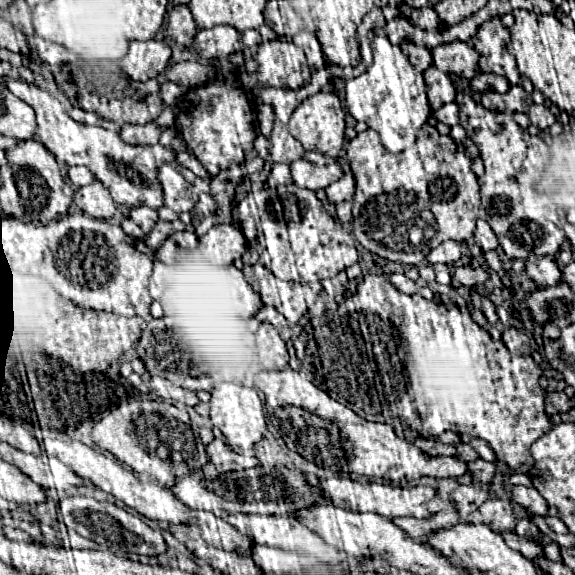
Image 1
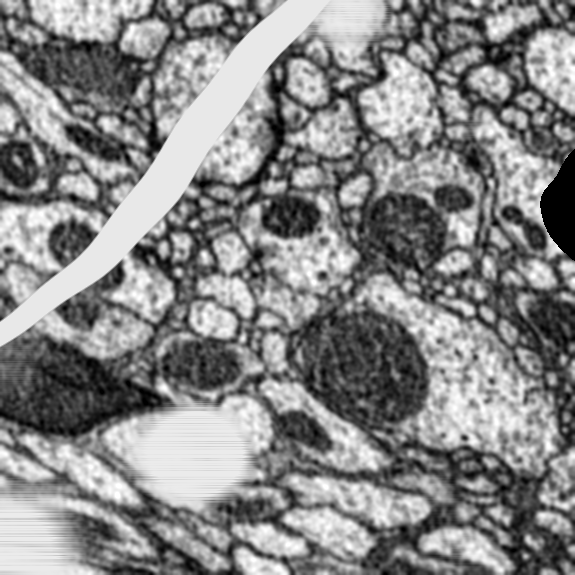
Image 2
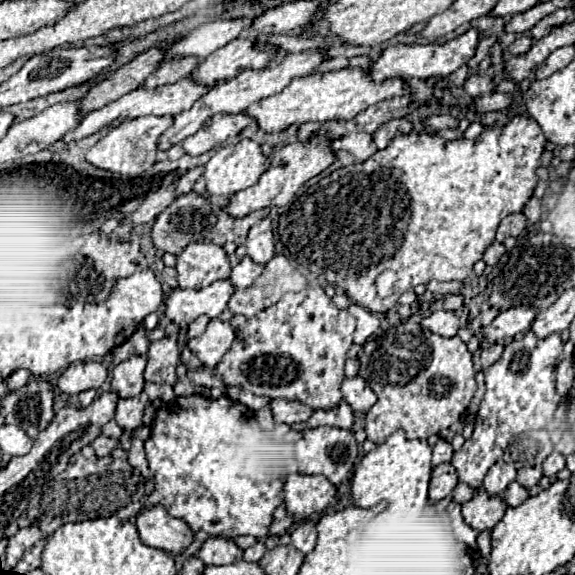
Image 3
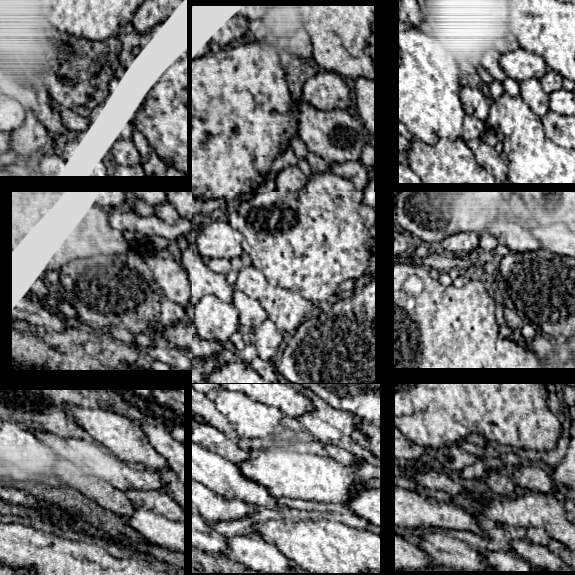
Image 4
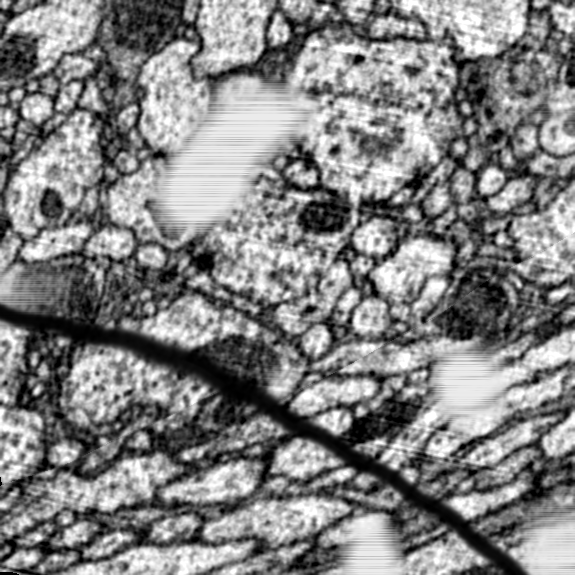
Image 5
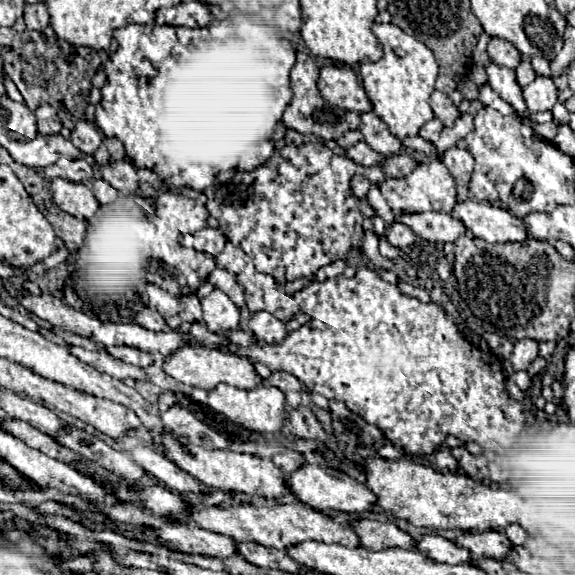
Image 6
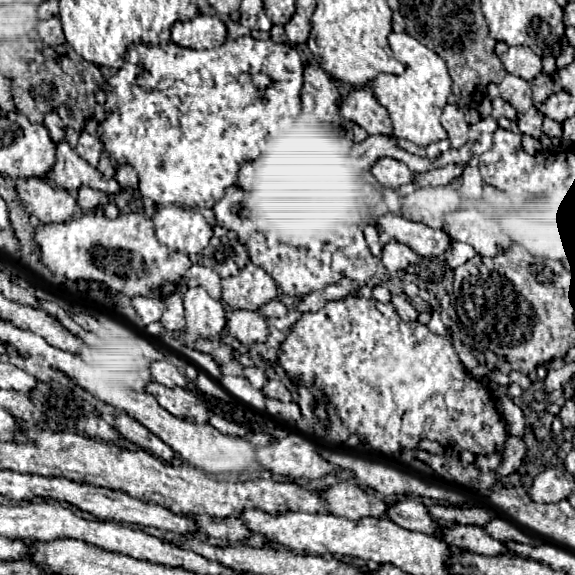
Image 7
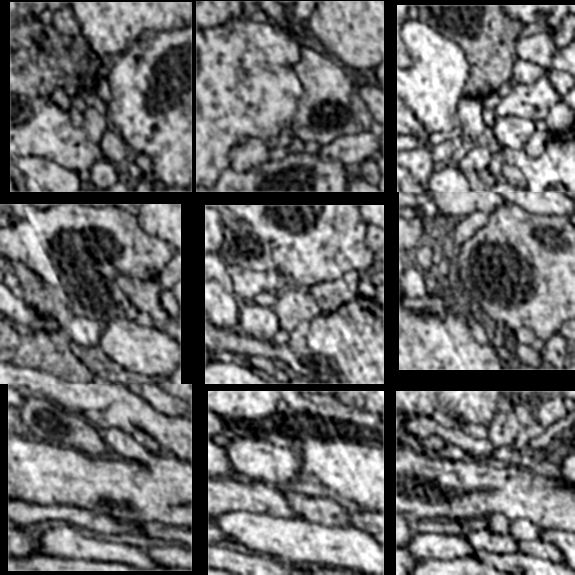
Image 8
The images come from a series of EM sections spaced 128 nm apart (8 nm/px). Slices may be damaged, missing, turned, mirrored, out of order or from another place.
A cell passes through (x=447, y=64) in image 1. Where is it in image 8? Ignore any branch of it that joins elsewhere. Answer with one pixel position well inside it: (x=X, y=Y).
(x=539, y=48)

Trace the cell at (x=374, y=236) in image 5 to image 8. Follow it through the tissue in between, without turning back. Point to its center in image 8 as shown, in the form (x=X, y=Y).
(x=160, y=218)

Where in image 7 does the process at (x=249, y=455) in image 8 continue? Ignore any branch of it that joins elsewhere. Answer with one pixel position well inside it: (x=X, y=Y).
(x=295, y=454)

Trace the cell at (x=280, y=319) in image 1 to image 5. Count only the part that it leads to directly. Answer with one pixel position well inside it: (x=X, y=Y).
(x=351, y=298)

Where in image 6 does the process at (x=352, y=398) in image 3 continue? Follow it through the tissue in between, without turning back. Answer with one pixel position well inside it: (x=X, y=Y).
(x=397, y=167)

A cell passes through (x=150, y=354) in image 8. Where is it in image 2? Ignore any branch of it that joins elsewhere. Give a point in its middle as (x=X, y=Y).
(x=316, y=431)

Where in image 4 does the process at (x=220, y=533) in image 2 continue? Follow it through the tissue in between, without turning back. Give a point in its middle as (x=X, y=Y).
(x=159, y=502)

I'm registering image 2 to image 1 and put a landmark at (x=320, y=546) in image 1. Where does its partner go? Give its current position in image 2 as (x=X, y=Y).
(x=333, y=559)

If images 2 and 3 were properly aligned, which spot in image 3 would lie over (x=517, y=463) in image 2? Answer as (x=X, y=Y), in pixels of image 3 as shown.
(x=502, y=129)

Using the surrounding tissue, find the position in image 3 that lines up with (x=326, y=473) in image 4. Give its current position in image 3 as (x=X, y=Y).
(x=318, y=108)

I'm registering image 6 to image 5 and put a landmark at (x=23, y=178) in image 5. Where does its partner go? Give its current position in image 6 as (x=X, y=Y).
(x=546, y=169)

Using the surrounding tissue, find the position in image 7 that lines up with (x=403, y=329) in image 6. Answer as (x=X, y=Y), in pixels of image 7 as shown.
(x=409, y=349)

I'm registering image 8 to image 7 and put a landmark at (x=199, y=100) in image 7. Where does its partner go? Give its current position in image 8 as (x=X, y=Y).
(x=205, y=79)

